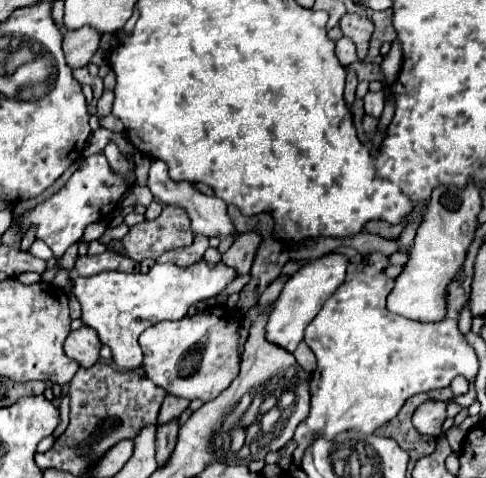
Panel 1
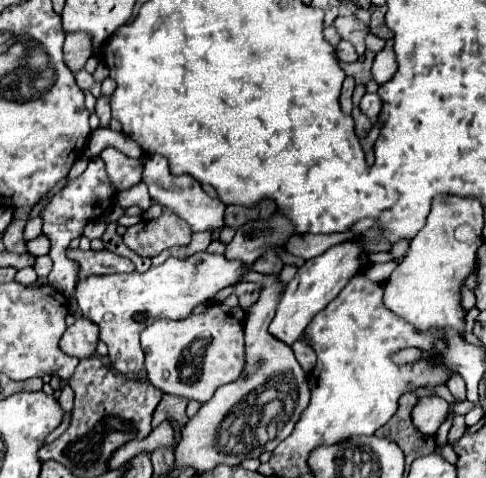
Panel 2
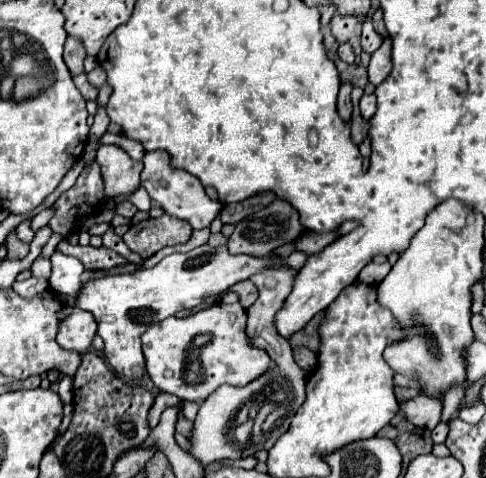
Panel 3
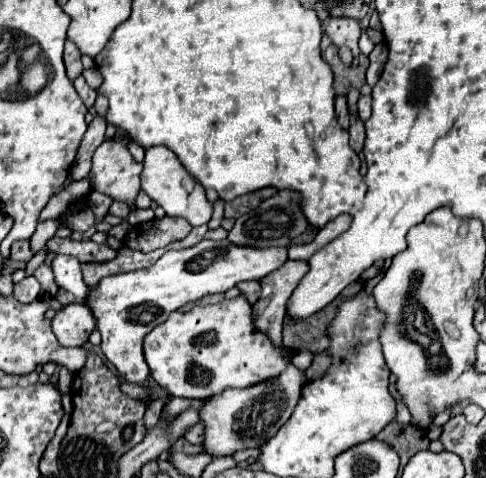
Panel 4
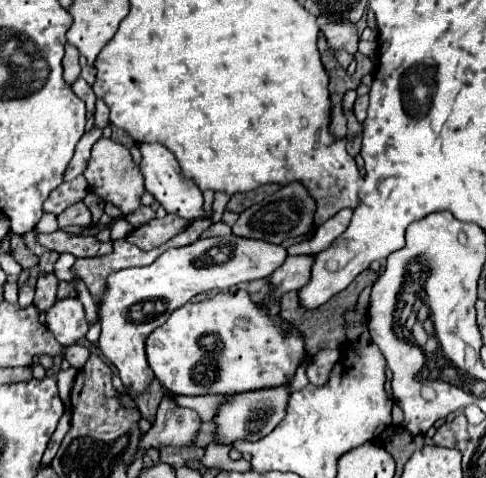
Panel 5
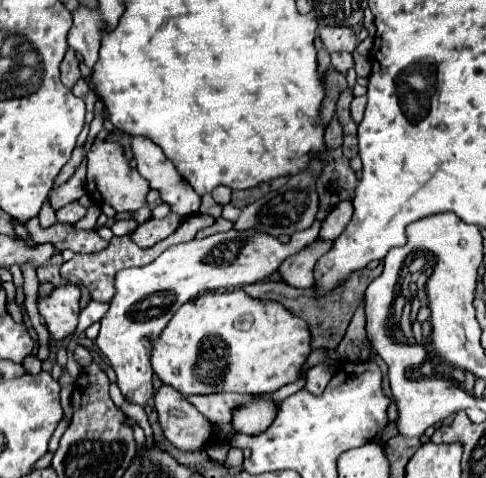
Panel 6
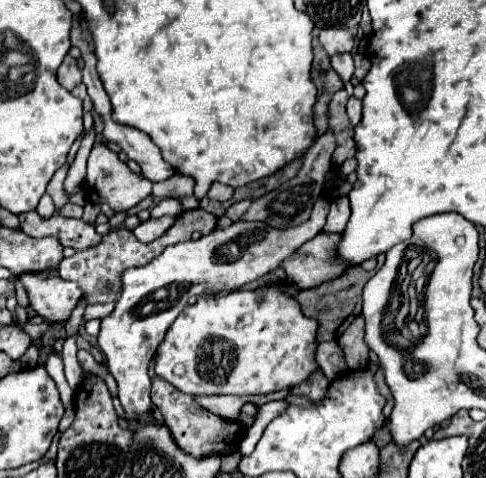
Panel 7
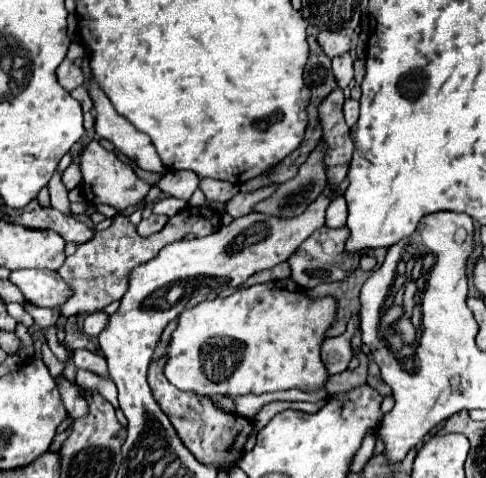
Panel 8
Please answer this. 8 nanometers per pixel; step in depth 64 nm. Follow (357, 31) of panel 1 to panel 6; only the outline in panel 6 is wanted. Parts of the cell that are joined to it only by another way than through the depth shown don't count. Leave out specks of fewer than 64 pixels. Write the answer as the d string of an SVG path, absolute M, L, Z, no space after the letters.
M320 26L318 34L324 42L324 48L332 52L354 52L358 46L358 36L348 26Z

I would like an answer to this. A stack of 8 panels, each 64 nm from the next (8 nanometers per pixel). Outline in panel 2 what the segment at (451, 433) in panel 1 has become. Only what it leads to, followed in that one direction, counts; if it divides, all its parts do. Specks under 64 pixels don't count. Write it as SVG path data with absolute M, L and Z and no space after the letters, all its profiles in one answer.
M455 419L448 434L448 444L452 445L454 442L458 441L465 432L465 429L466 424L464 423L464 421Z

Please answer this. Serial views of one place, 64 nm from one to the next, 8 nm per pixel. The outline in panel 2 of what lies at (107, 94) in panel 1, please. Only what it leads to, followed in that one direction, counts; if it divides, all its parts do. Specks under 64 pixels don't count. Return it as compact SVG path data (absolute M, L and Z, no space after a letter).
M100 96L96 100L96 114L100 118L100 126L106 128L110 122L110 96Z

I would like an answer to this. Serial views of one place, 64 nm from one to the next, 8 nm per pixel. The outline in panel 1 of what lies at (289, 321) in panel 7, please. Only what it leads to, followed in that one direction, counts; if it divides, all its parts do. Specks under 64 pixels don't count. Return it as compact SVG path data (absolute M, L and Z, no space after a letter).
M218 306L194 316L184 316L176 322L154 324L140 336L140 348L144 354L142 366L146 376L172 396L186 400L200 398L202 402L210 402L238 376L240 322L242 314L238 310Z

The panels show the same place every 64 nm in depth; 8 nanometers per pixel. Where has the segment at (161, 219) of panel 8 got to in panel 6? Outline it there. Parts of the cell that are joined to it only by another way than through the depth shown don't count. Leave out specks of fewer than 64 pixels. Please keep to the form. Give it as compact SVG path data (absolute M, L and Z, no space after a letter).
M168 214L168 216L162 218L162 220L152 218L152 220L140 224L140 226L130 234L130 238L132 238L140 248L150 248L150 246L158 244L160 240L168 238L172 232L176 232L176 228L178 228L178 224L182 224L182 220L184 220L184 218L180 218L180 216L176 216L176 214Z

